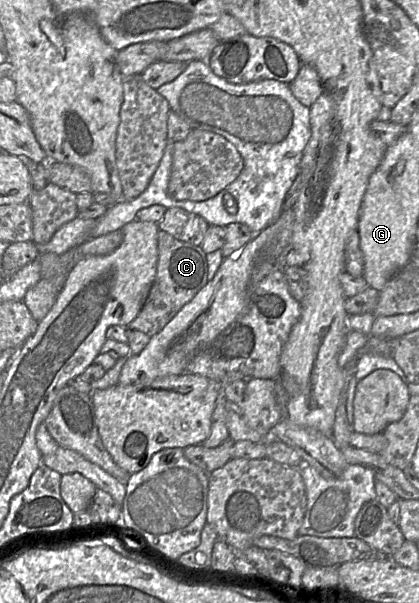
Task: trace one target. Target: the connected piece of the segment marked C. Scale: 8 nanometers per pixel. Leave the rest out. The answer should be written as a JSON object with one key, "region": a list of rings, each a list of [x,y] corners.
{"region":[[[159,230],[155,279],[142,309],[126,328],[140,330],[152,337],[161,331],[208,281],[207,257],[201,246],[180,241],[169,233]]]}

